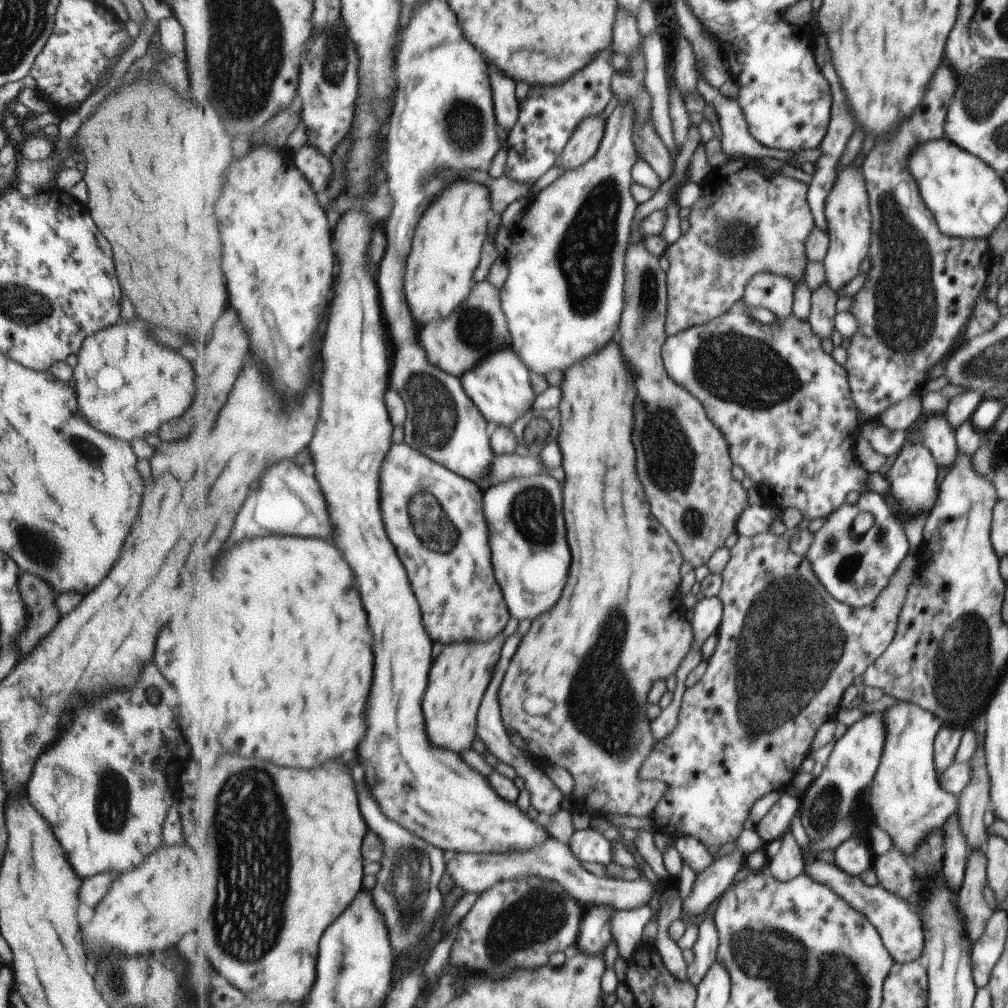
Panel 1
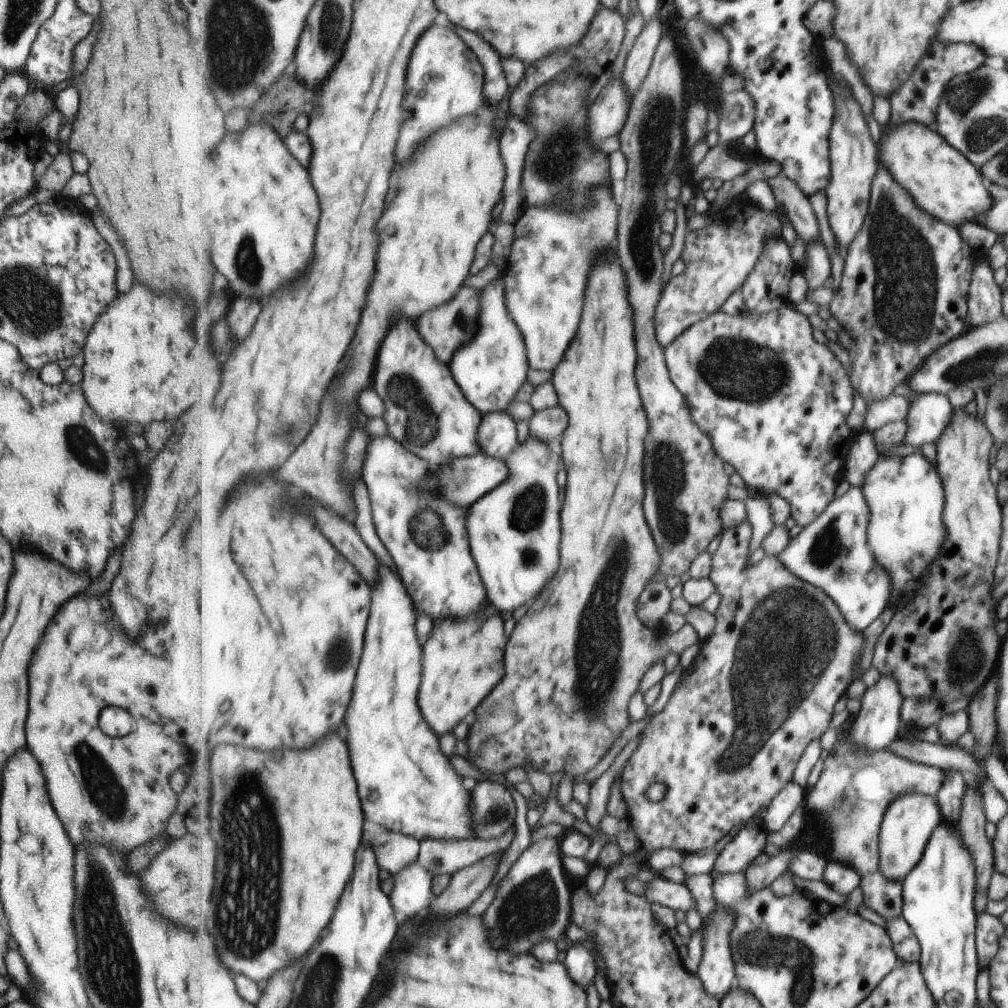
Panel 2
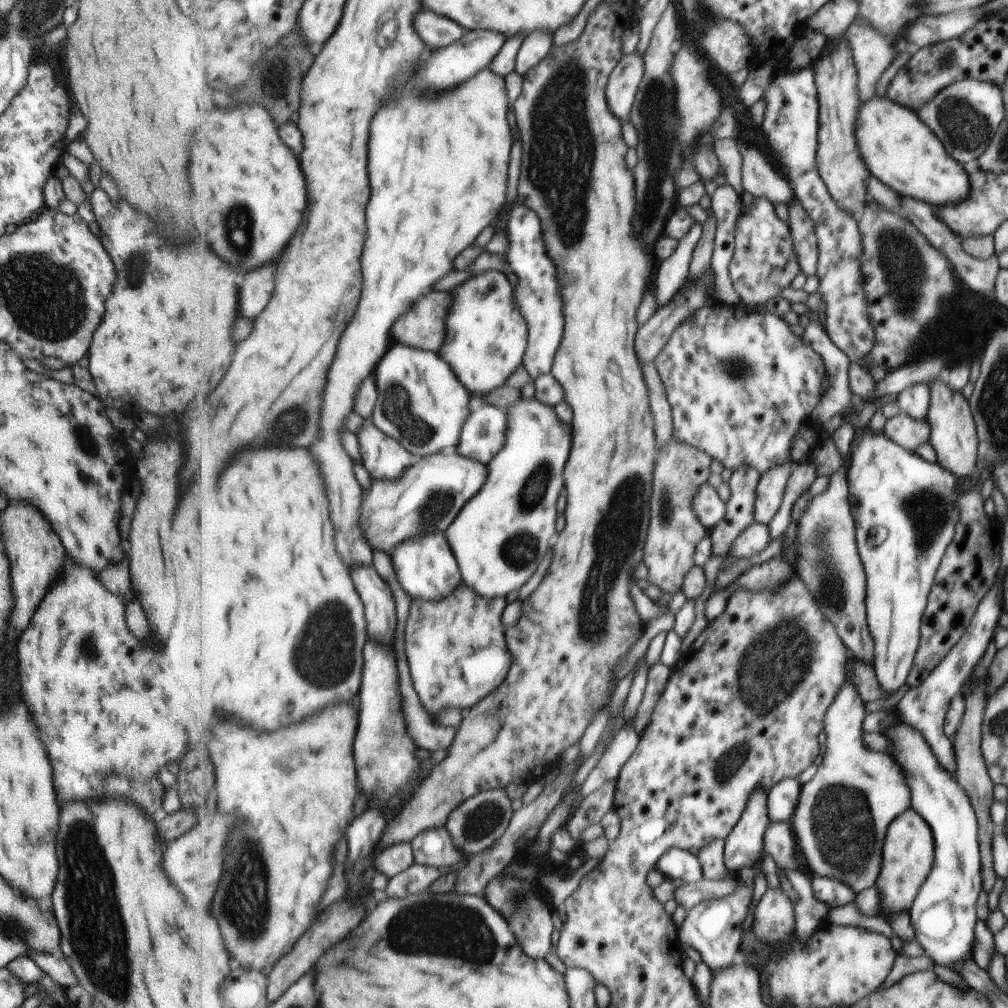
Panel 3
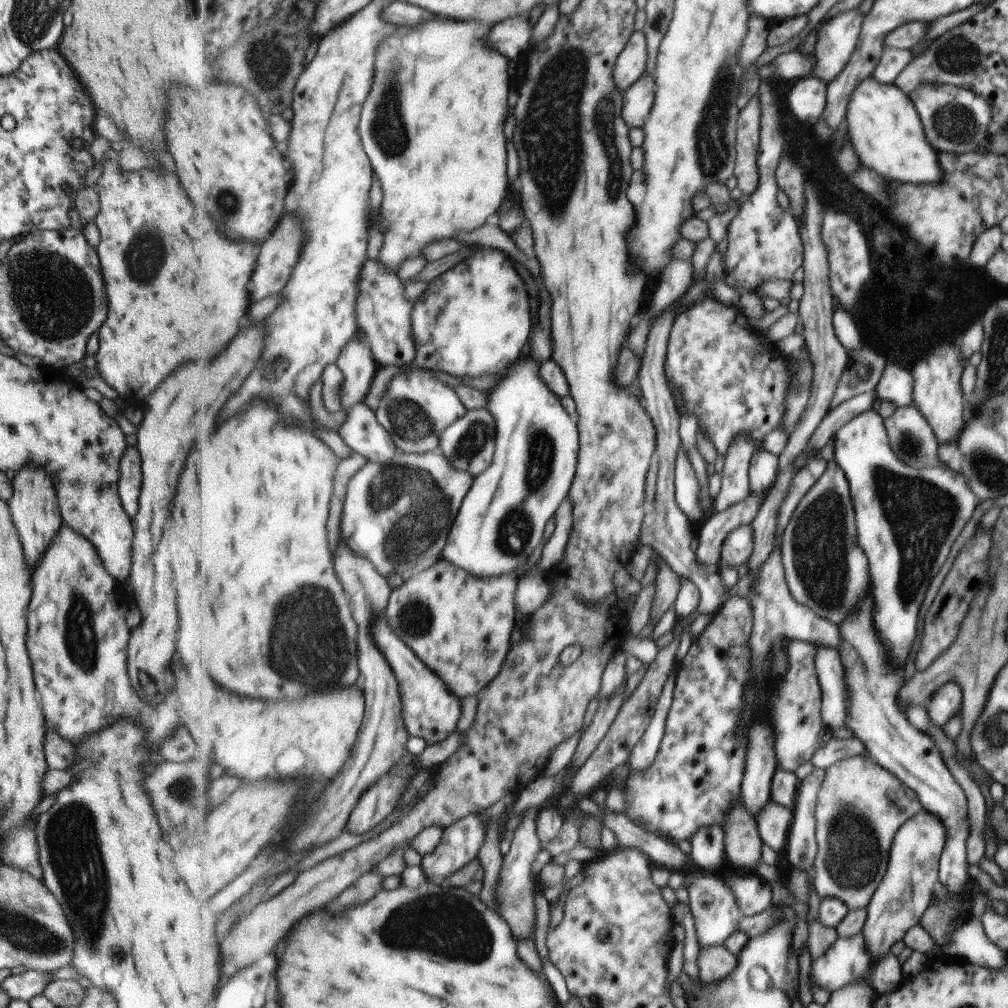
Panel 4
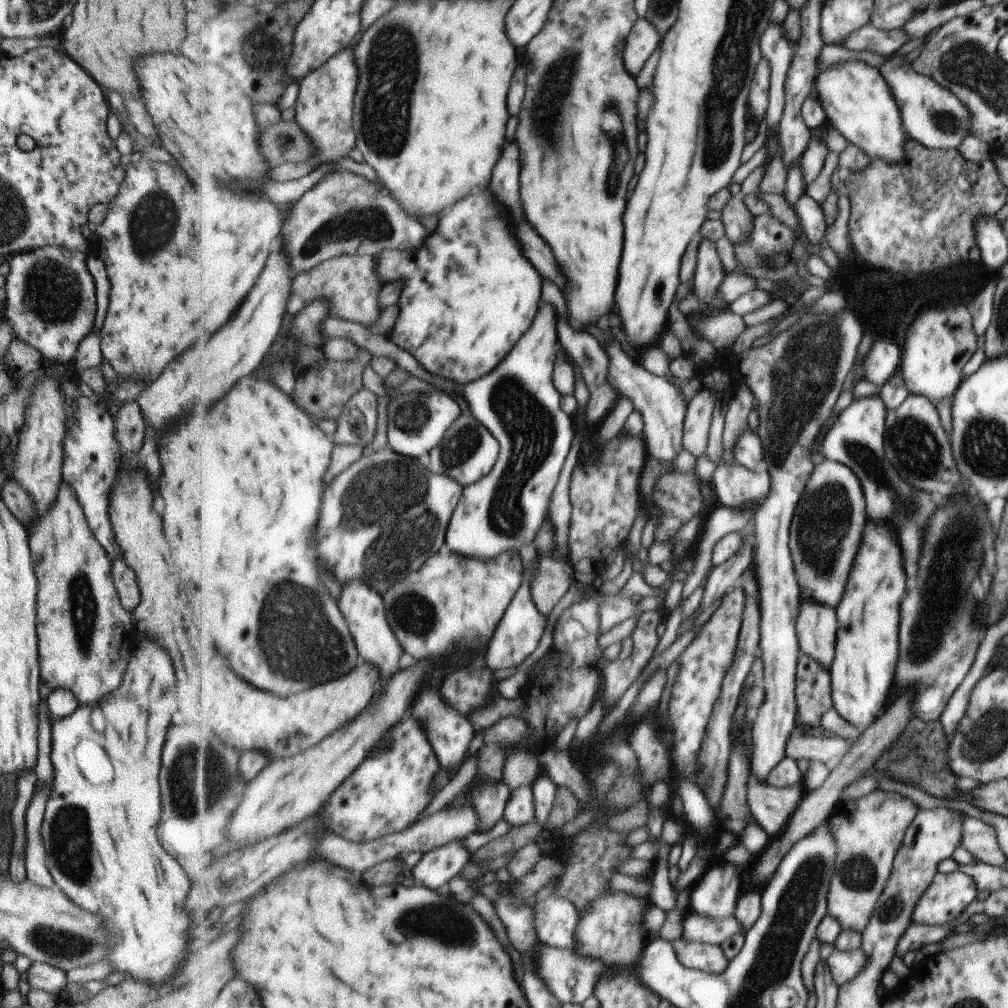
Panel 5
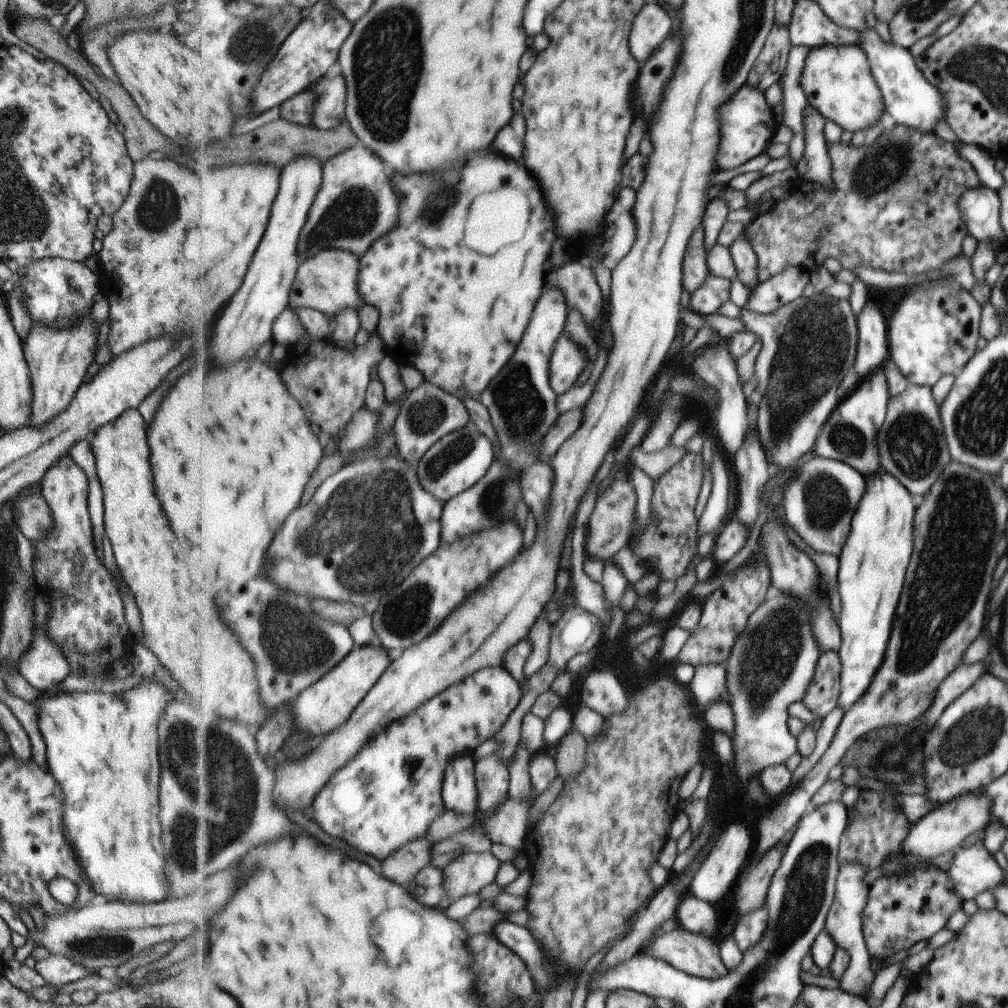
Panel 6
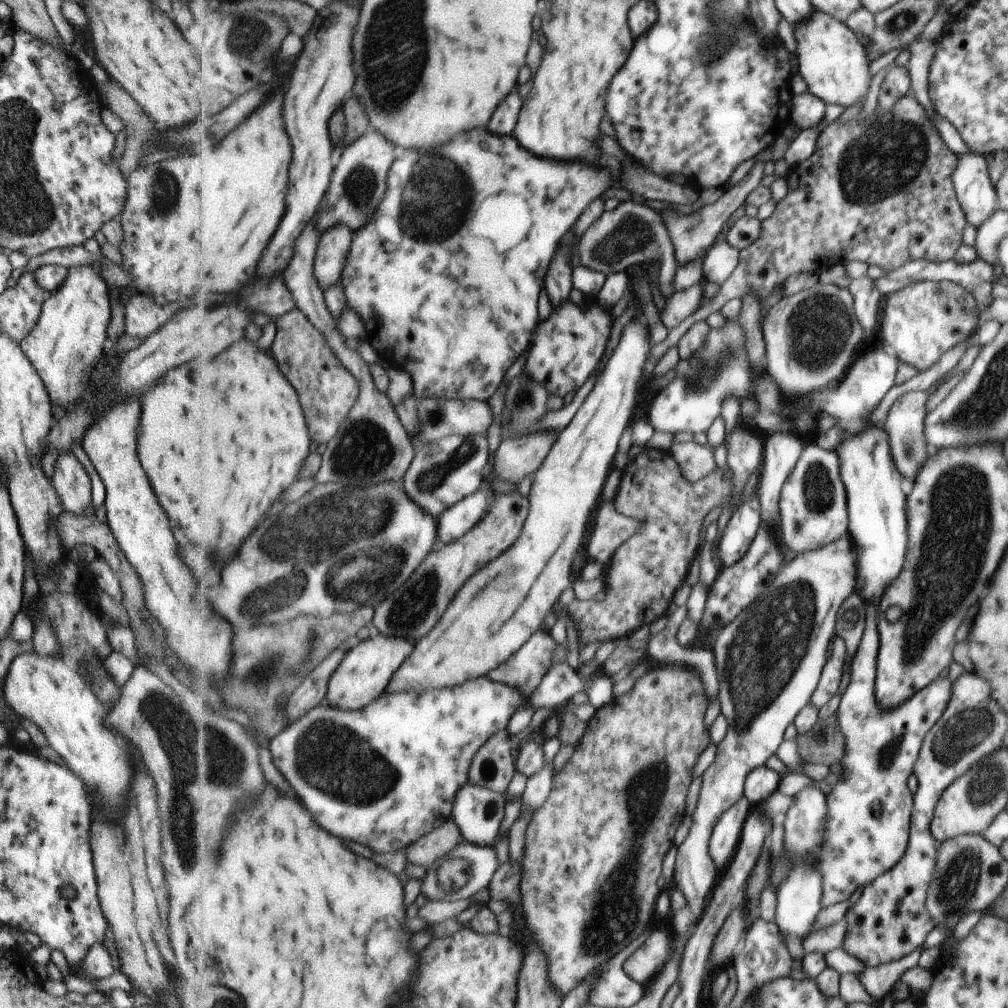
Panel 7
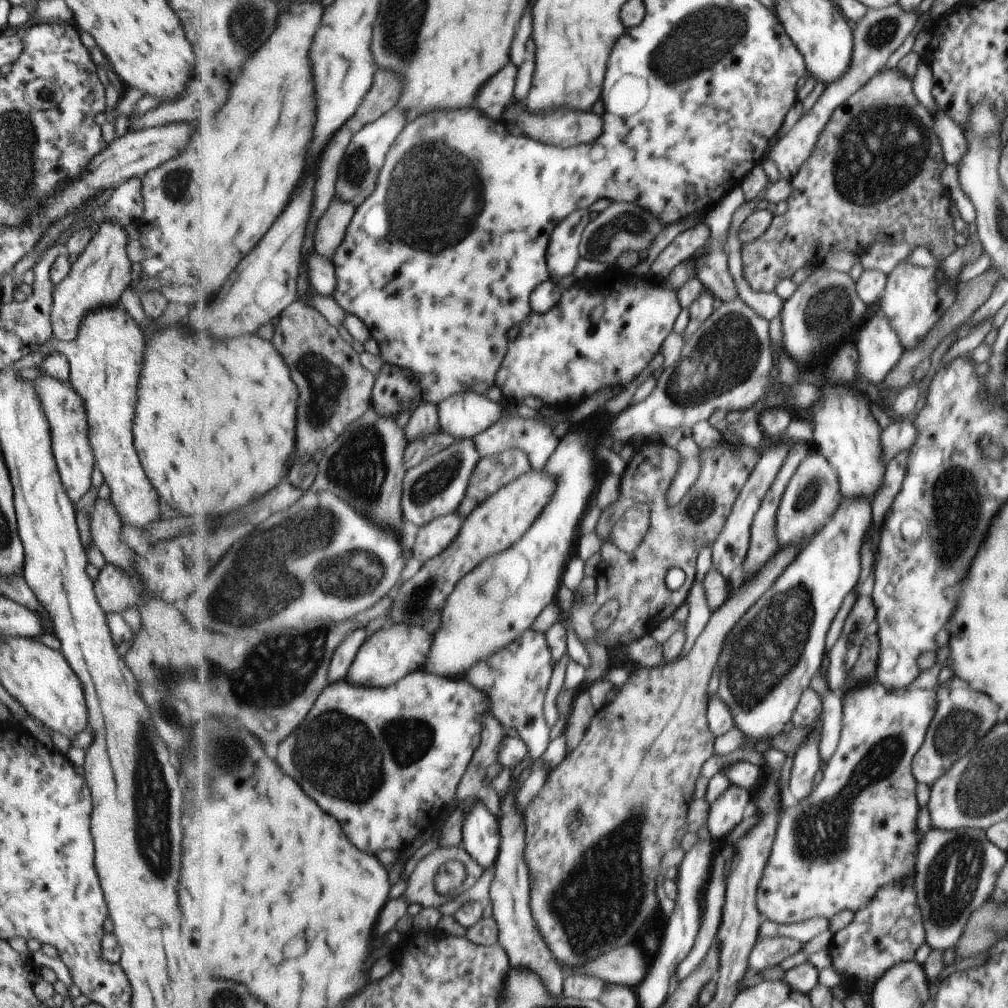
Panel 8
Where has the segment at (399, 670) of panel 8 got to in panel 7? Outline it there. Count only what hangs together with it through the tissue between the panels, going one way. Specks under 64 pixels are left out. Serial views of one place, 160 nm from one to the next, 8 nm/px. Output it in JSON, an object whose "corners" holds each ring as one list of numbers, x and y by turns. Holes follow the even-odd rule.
{"corners":[[372,633,367,639,361,642,353,643,353,648,346,654,342,663,331,677,328,686,328,693,323,705,331,705,340,709,362,709,374,700,377,700,383,693,387,692,387,688,393,680,396,672,400,670,404,662,411,656,415,650,416,642,407,637,398,637,393,635,385,636,383,633]]}

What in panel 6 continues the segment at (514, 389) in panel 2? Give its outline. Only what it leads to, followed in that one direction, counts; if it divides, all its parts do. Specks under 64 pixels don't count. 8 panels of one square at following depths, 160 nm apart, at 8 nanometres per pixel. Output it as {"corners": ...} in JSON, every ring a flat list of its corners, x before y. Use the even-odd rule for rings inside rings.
{"corners":[[485,150,473,152,467,160,461,162,487,162,491,166,491,172,485,172,485,178,491,176,487,180,513,178,513,194,527,194,531,208,527,236,501,248,495,256,475,252,463,244,463,238,466,236,467,212,471,210,475,196,485,192,485,186,469,190,471,184,469,180,459,178,461,168,457,168,457,164,439,174,392,174,400,200,400,219,398,225,373,243,371,250,361,258,359,292,367,305,378,308,380,321,376,332,384,342,386,356,393,357,401,367,414,366,422,372,425,382,465,401,479,399,488,384,512,362,519,342,529,328,535,306,543,294,547,272,545,264,551,256,551,246,559,236,555,212,547,206,539,182,529,174,523,160,517,162,513,158]]}

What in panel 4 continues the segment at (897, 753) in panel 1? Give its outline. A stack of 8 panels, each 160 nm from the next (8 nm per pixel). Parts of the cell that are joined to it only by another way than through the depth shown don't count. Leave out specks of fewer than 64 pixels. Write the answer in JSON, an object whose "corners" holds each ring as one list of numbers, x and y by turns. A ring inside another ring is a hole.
{"corners":[[926,810,917,812,896,832,889,852,887,872,865,908,861,934,864,948,871,959,885,957,895,944,903,940,909,928,919,924,933,898,945,841,946,826,939,817]]}

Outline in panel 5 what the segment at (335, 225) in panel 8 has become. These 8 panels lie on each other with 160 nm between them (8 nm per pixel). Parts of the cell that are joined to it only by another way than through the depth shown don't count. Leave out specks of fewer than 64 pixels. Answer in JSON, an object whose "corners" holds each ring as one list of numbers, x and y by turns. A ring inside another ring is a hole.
{"corners":[[339,255,335,256,333,260,327,260,325,264,319,264,312,271,299,274,293,280,293,290,291,290,291,298,289,298,289,312,297,314,311,300,327,298,331,316,341,317,354,323,363,323,367,326,377,322,382,311,379,294,381,280,377,278,373,258,367,255]]}

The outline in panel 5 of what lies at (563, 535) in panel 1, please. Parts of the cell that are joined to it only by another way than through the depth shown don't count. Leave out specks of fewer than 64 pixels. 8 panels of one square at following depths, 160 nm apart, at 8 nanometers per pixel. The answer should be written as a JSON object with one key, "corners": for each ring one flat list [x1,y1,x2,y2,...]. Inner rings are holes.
{"corners":[[545,304,537,314,537,320,533,322,533,328,525,334,525,340,521,340,521,344,513,348,508,358,483,379,463,386,469,413,477,417,500,440,500,458,484,479,464,488,446,534,447,546,457,554,491,560,507,550,521,548,525,542,531,542,537,530,543,526,543,520,551,506,555,484,559,482,575,436,573,418,561,408,563,396,553,384,553,368,559,350,557,346,557,312,551,304]]}

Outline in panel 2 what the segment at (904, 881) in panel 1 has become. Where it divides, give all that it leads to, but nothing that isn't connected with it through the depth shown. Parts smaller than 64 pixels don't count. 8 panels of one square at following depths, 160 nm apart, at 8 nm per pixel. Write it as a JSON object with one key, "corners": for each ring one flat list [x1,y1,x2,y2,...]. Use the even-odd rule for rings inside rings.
{"corners":[[878,870,861,877,862,904,883,919,900,916,902,909,902,882,887,879]]}

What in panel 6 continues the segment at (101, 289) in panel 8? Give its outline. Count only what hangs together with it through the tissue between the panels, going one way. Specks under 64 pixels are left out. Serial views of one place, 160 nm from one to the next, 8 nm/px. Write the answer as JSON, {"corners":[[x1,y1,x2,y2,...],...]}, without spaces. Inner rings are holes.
{"corners":[[90,310,68,327,54,329,37,321,32,322,22,340,22,351,30,372,32,388,28,424,41,426,67,408,75,391,83,383,87,367,93,362,97,351,97,336,98,326,94,323]]}

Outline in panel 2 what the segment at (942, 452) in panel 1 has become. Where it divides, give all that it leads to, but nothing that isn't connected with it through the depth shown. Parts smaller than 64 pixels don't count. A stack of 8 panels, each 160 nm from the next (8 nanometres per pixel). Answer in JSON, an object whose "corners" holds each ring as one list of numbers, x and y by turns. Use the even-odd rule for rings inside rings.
{"corners":[[919,393,909,401,906,414,906,435,902,442,918,446,925,442,936,443,950,419,952,406,941,393]]}

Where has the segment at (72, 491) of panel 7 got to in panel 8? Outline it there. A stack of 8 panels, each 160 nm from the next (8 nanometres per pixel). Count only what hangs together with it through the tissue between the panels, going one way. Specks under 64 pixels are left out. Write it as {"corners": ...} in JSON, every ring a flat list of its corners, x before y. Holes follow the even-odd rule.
{"corners":[[47,373,38,374,32,380,32,387,48,424,50,445,59,480,69,500,75,504,87,492,90,486,89,476,94,467,84,404,69,382,51,377]]}

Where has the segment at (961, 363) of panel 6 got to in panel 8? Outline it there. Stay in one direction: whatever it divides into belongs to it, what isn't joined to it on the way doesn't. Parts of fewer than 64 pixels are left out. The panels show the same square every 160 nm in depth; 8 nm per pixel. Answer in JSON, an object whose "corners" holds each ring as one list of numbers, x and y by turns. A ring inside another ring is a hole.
{"corners":[[901,260,886,274,885,286,878,298,879,311,888,318,901,339,901,344,904,344,906,349,912,349,931,331,944,310,955,302,954,288,955,286,944,280,936,265,920,267]]}

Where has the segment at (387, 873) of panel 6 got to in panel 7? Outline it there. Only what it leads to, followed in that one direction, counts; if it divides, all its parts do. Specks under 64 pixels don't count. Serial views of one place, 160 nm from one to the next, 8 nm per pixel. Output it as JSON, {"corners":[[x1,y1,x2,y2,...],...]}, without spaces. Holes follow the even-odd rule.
{"corners":[[450,819,423,835,406,849,407,863,429,867,441,862,464,839,458,824]]}

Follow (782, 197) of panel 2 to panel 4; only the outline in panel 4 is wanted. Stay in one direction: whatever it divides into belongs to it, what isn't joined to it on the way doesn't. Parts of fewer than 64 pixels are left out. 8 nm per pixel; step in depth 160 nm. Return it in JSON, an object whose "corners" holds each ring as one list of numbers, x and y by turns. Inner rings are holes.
{"corners":[[760,94,748,102,747,108,741,112,741,126,737,139,737,162,735,177,738,188,744,197,750,196,760,184,758,154,762,141,762,100]]}

